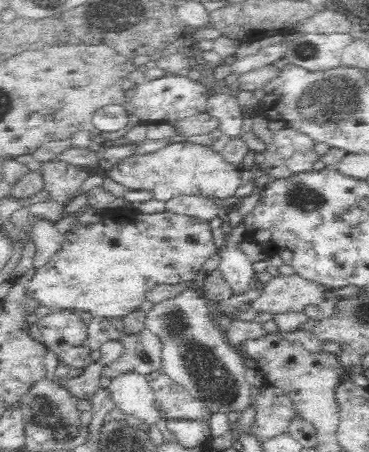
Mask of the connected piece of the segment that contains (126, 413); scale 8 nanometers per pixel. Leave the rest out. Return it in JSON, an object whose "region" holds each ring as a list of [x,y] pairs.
{"region":[[[129,372],[114,378],[106,393],[113,403],[114,415],[126,423],[147,430],[161,419],[155,393],[144,375]]]}

